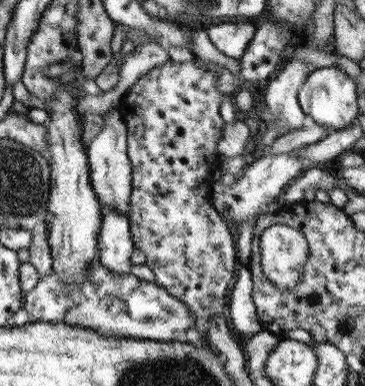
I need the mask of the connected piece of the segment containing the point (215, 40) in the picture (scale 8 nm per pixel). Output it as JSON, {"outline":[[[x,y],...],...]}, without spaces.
{"outline":[[[220,22],[203,30],[217,51],[227,57],[238,58],[253,37],[255,25],[248,22]]]}

